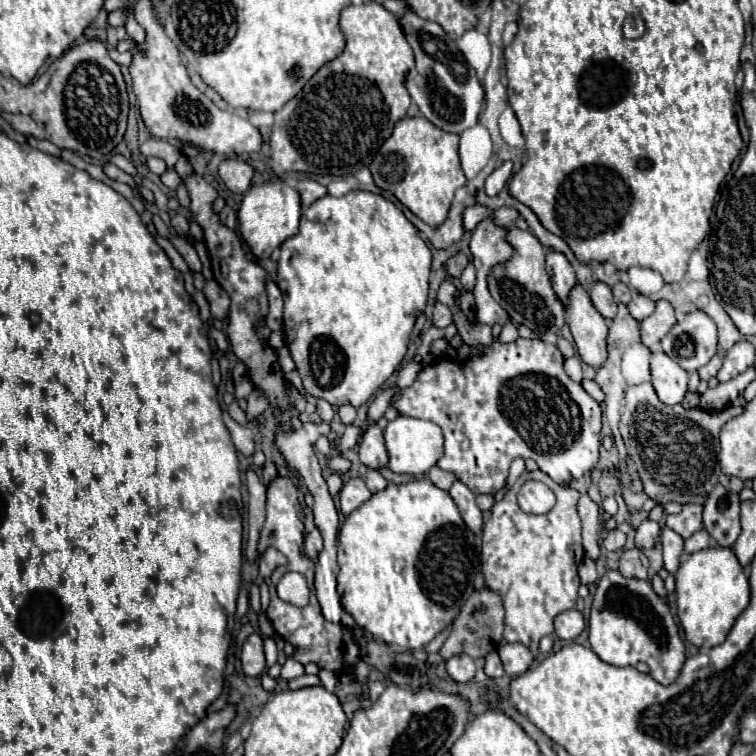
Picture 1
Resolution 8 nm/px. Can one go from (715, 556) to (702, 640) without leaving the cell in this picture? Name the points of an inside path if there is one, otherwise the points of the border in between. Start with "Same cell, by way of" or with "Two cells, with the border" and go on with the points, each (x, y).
Same cell, by way of (708, 588), (702, 615), (692, 624)

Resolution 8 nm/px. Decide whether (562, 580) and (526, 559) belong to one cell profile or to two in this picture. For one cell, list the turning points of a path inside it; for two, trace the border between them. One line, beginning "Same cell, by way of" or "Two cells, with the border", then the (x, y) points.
Same cell, by way of (544, 573)

